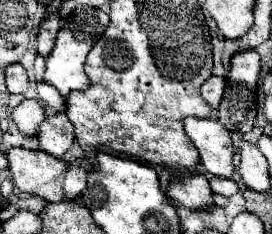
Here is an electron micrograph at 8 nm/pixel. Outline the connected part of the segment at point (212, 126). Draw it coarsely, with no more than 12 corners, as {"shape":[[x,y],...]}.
{"shape":[[184,119],[200,161],[216,177],[234,173],[230,133],[216,119]]}

